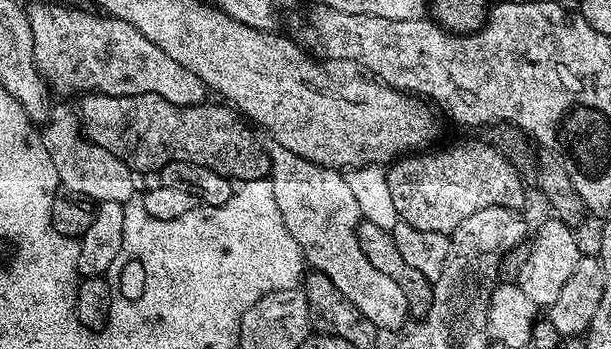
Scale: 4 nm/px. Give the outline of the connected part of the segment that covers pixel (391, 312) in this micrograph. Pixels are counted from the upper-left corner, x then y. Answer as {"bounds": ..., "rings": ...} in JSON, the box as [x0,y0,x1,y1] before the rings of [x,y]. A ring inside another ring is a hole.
{"bounds":[268,144,410,331],"rings":[[[277,144],[271,145],[268,153],[268,177],[276,192],[276,208],[280,208],[280,216],[292,240],[300,244],[305,265],[311,271],[328,276],[328,280],[332,280],[342,295],[360,308],[360,312],[368,316],[379,331],[401,331],[410,318],[408,300],[404,300],[400,284],[384,276],[384,272],[372,268],[368,256],[360,248],[357,227],[360,213],[343,175],[327,166],[312,164],[304,160],[304,156],[296,156],[296,152],[288,152],[288,148]]]}

